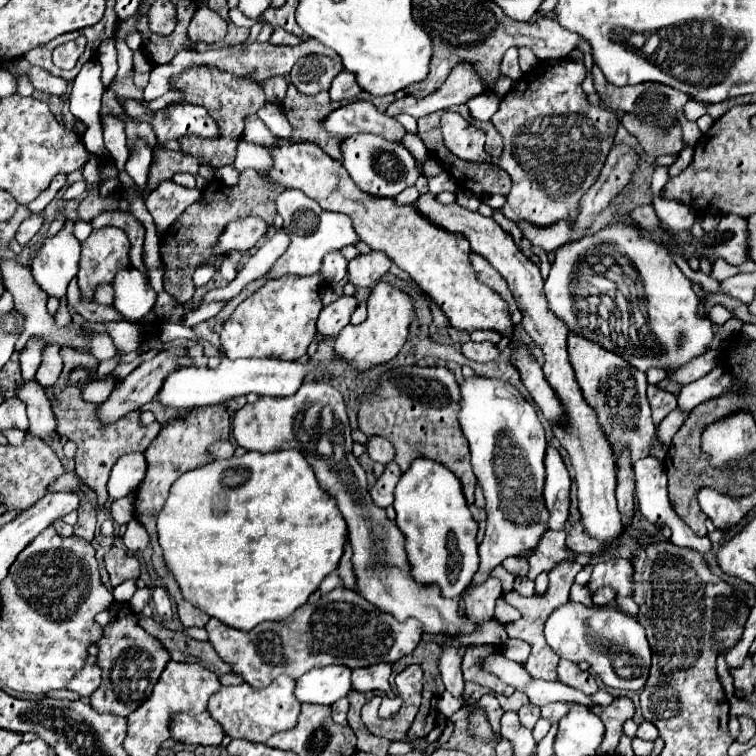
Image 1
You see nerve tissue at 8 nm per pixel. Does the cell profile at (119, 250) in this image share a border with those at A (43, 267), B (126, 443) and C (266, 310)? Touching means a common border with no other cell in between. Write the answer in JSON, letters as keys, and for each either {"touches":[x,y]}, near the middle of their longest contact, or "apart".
{"A":{"touches":[79,259]},"B":"apart","C":"apart"}

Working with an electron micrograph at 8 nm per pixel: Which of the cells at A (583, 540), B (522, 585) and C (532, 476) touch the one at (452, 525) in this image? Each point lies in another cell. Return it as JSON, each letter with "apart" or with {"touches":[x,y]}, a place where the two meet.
{"A":"apart","B":"apart","C":{"touches":[478,565]}}

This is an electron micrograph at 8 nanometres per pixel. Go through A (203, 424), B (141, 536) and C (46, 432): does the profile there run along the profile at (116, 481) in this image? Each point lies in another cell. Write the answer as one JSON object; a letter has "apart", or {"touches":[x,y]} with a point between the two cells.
{"A":{"touches":[145,471]},"B":"apart","C":"apart"}

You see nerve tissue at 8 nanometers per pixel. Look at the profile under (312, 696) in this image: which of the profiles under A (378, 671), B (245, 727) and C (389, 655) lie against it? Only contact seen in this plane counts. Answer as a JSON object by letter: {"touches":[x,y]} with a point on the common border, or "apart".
{"A":{"touches":[351,680]},"B":{"touches":[294,693]},"C":{"touches":[325,666]}}

